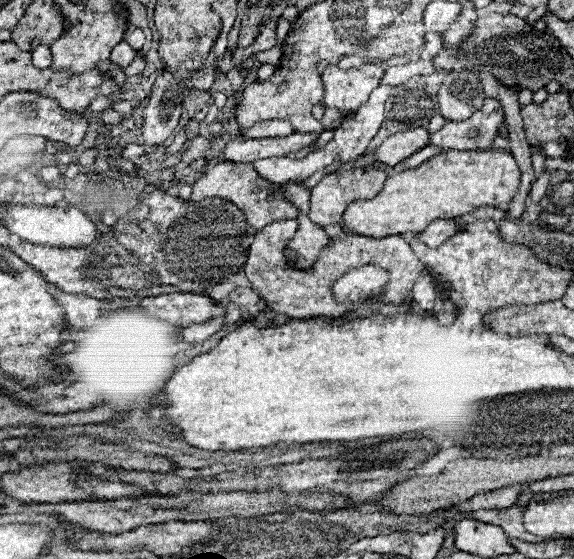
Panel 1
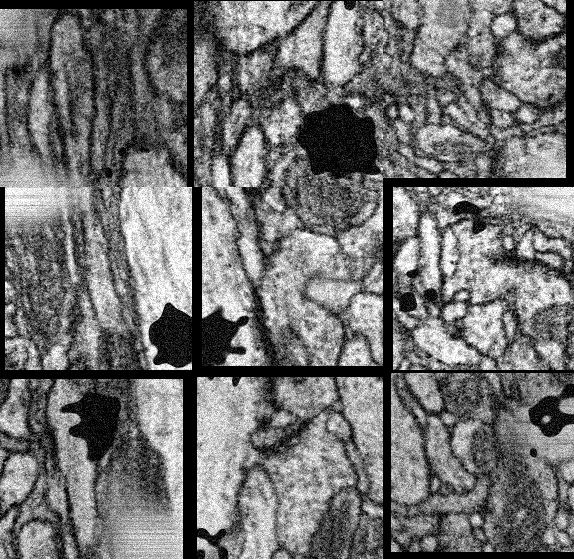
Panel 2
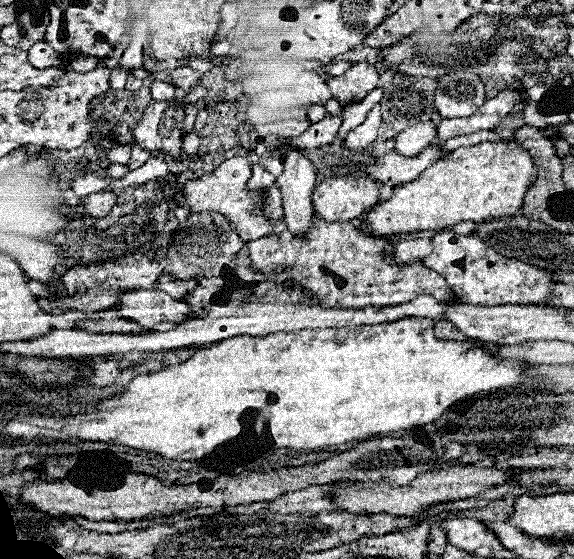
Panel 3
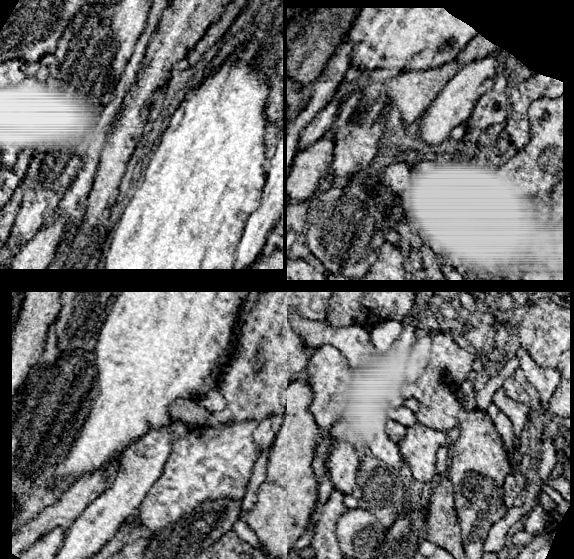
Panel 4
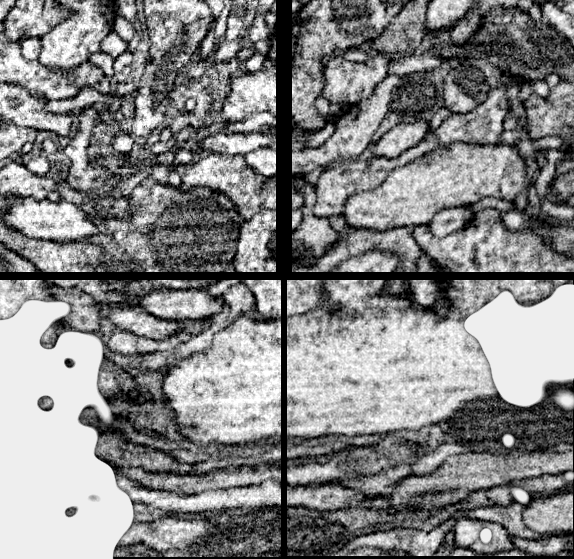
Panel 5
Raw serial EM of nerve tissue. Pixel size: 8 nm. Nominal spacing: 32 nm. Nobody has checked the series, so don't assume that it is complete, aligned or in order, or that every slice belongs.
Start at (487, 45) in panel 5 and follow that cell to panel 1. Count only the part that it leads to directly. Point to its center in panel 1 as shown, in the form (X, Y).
(519, 61)

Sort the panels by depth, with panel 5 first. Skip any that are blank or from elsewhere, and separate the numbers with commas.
5, 1, 2, 4, 3

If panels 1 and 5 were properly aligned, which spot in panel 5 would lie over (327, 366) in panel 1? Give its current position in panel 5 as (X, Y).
(325, 363)

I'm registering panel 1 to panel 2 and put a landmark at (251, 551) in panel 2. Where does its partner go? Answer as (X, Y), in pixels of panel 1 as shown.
(564, 327)

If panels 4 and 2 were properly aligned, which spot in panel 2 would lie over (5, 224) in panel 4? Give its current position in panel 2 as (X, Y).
(21, 386)

